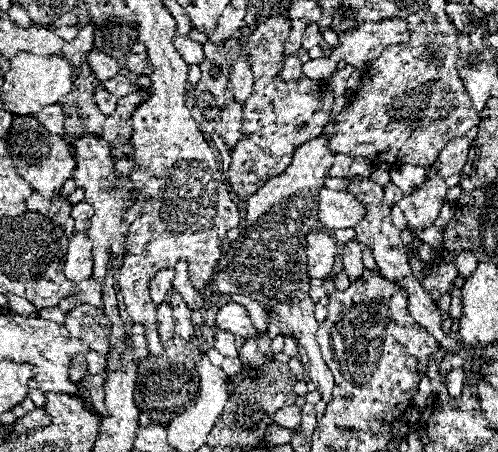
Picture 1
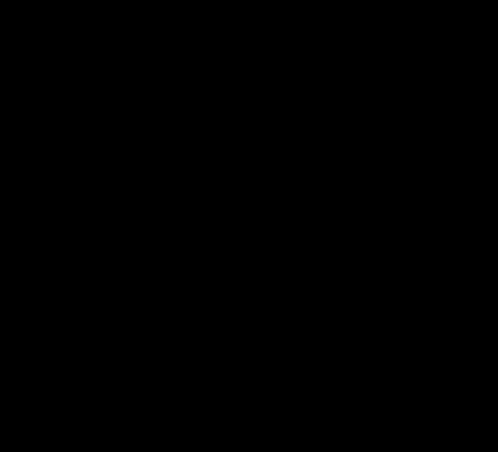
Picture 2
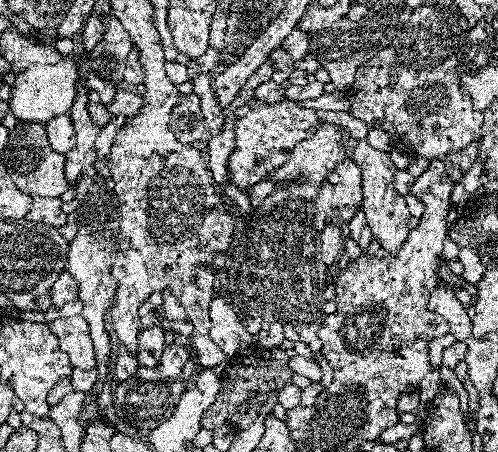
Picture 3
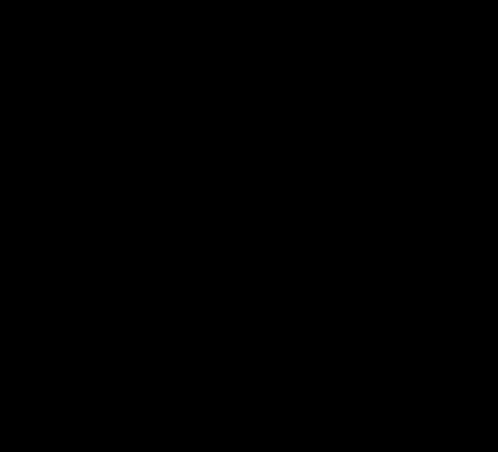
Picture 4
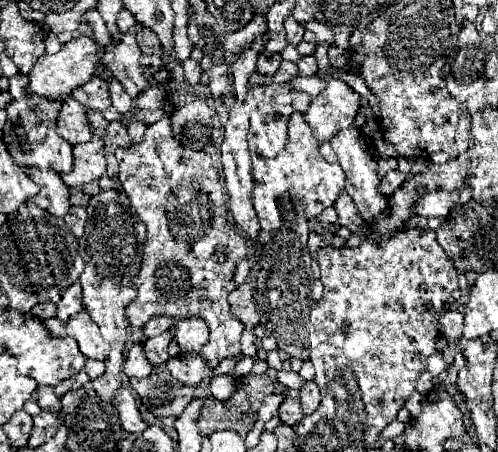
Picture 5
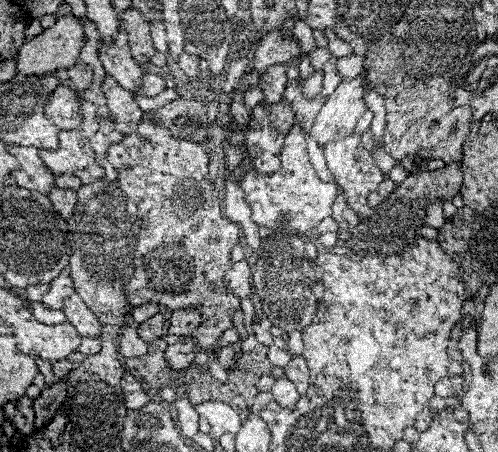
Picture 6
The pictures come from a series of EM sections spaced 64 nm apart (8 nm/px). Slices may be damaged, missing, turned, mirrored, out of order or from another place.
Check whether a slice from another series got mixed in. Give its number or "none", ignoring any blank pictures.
none

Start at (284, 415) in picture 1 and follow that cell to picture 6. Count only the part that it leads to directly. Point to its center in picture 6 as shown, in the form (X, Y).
(285, 393)

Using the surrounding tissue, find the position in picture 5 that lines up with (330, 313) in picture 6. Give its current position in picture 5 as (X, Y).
(326, 310)

